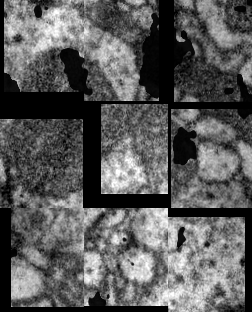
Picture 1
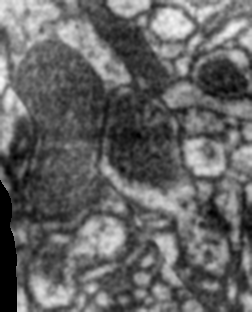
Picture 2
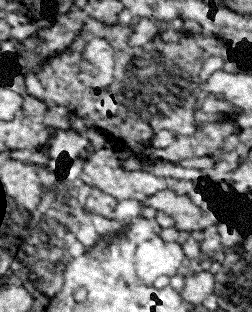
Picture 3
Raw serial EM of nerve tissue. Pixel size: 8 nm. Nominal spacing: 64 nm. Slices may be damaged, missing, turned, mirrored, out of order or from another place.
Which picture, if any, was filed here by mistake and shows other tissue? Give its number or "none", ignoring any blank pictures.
3

